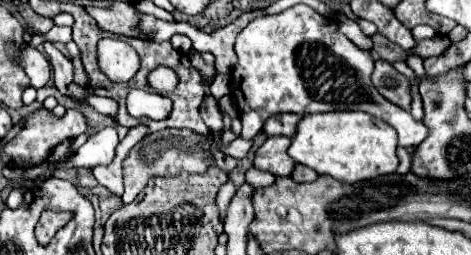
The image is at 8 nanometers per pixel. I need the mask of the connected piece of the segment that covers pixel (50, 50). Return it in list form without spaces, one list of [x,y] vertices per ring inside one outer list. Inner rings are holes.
[[[45,42],[45,52],[49,55],[51,66],[53,66],[53,80],[55,80],[55,88],[69,98],[75,98],[79,102],[87,102],[85,96],[73,96],[67,86],[73,82],[73,66],[71,59],[62,55],[51,42]]]

